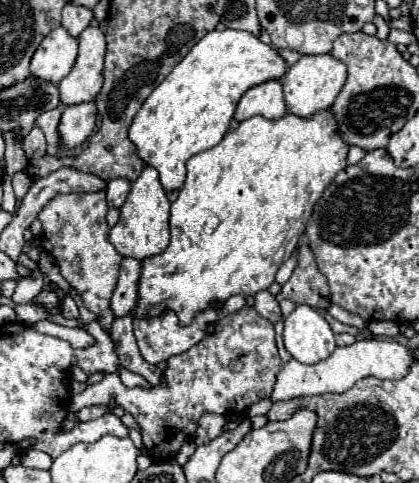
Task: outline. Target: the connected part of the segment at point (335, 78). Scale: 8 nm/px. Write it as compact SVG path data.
M303 55L295 65L289 67L285 77L281 79L283 97L289 113L307 119L313 117L317 111L329 109L335 97L339 95L345 79L347 79L347 69L339 59L331 55Z

